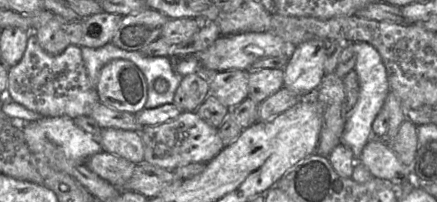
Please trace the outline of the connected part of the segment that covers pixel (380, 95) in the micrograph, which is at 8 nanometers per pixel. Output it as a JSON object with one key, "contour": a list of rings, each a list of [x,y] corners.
{"contour":[[[354,42],[353,47],[357,57],[354,71],[359,80],[359,97],[355,106],[348,112],[341,143],[347,145],[352,150],[355,159],[359,161],[364,146],[371,138],[375,138],[372,136],[372,125],[390,92],[390,84],[386,67],[378,50],[367,42]]]}

